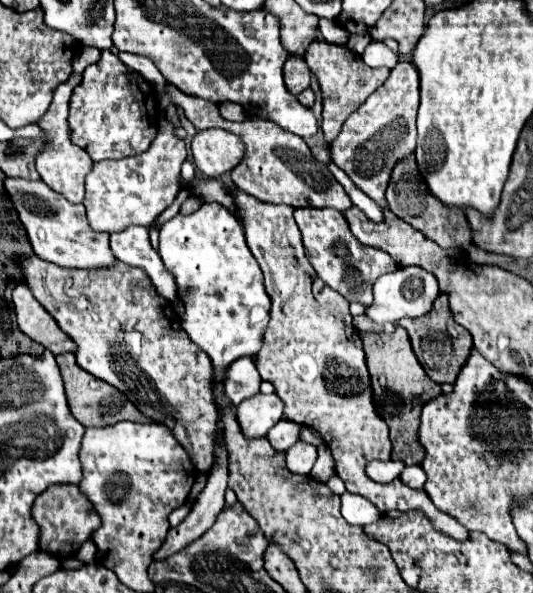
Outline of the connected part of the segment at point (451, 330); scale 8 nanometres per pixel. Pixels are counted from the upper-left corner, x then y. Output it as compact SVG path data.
M444 293L438 295L430 313L416 317L416 319L402 319L402 327L408 331L414 353L416 353L420 365L424 367L424 371L428 373L428 377L440 385L454 383L458 373L466 365L466 361L474 349L474 343L472 343L472 335L454 321L450 307L448 307L448 297Z

